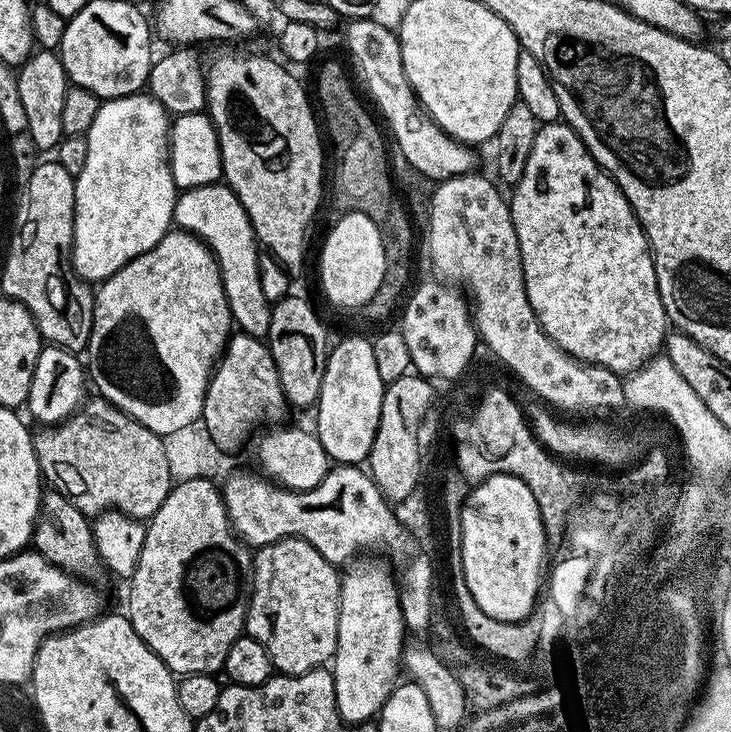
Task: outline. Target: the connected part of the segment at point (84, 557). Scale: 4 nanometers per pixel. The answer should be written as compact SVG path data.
M48 490L40 497L40 512L36 516L36 525L32 531L31 543L42 558L49 560L64 572L69 572L80 579L98 584L106 569L103 560L97 553L93 540L92 524L89 517L84 516L70 498L55 490Z

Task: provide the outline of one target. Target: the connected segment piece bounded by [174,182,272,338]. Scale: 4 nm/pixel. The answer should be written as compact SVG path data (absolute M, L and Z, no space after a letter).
M223 182L183 189L176 197L174 224L177 229L191 232L204 241L206 247L216 256L235 327L251 336L267 337L272 304L266 294L262 294L262 252L258 247L250 218L242 202L238 202L238 198L232 193L232 189Z

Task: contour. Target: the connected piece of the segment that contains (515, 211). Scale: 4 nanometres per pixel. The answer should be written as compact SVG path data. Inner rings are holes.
M553 122L540 125L530 158L526 158L526 170L522 170L522 178L511 192L510 207L518 234L526 298L530 298L544 333L575 360L597 364L617 374L639 371L665 347L670 325L658 294L648 238L620 187L608 177L571 126Z

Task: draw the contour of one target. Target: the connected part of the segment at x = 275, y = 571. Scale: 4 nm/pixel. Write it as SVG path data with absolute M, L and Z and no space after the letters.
M299 538L279 540L257 548L252 561L252 595L248 598L248 617L244 632L252 636L270 654L270 662L277 673L301 676L315 668L323 668L336 655L338 642L338 606L342 576L337 565L332 564L310 542Z

